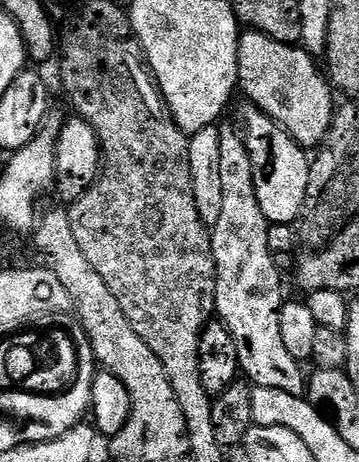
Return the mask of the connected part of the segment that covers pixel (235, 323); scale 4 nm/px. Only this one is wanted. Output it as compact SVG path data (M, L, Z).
M229 121L219 124L220 167L222 176L222 213L218 221L210 228L212 232L212 252L216 262L216 310L219 322L230 329L234 337L234 345L238 345L238 361L240 370L256 387L282 389L282 393L303 396L306 391L306 371L302 368L301 360L290 357L286 344L282 341L282 325L280 310L284 308L284 283L280 280L281 268L277 267L270 253L267 217L262 213L262 205L258 205L258 197L254 193L254 173L250 165L250 153L244 140L241 128Z

